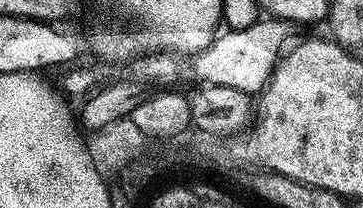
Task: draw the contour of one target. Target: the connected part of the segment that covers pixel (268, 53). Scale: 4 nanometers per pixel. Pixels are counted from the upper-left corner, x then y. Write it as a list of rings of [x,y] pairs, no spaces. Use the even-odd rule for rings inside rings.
[[[261,18],[247,29],[226,31],[218,35],[214,42],[205,50],[198,51],[192,57],[194,59],[191,62],[191,70],[198,79],[198,83],[210,86],[237,88],[238,91],[245,91],[248,94],[260,93],[263,87],[267,85],[267,81],[274,70],[275,63],[278,61],[287,30],[289,30],[288,23],[282,19]]]

